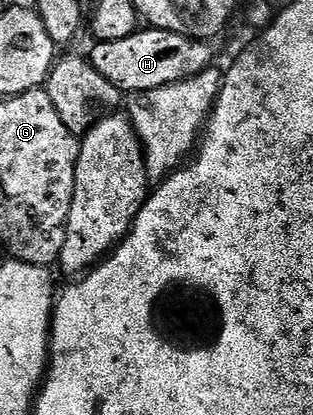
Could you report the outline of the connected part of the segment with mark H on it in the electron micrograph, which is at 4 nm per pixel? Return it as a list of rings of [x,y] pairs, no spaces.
[[[141,28],[126,36],[126,40],[96,42],[90,61],[102,76],[106,76],[106,80],[110,80],[110,84],[114,84],[114,88],[131,96],[181,82],[209,69],[213,65],[212,45],[211,41],[187,38],[178,32]]]

